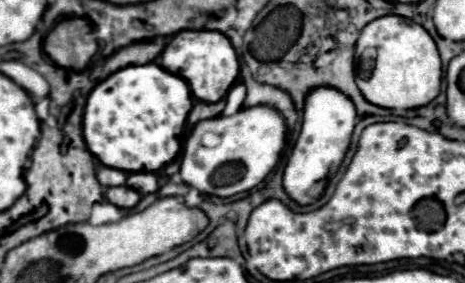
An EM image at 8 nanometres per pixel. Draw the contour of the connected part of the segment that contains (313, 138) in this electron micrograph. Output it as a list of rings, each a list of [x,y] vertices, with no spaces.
[[[318,87],[310,91],[304,105],[304,121],[300,137],[292,149],[288,165],[284,169],[282,187],[298,205],[312,205],[320,199],[328,185],[328,177],[340,167],[356,125],[354,103],[332,87]]]

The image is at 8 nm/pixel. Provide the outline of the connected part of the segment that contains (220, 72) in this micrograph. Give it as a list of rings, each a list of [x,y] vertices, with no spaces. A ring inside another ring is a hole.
[[[180,31],[172,37],[162,53],[162,67],[188,81],[192,93],[200,101],[220,101],[238,77],[236,51],[230,39],[220,31]]]

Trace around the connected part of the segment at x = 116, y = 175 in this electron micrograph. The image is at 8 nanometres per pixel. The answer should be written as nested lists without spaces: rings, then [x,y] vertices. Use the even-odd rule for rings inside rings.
[[[98,167],[98,181],[102,187],[114,187],[114,185],[124,185],[128,173],[122,173],[120,169],[110,169],[110,167]]]

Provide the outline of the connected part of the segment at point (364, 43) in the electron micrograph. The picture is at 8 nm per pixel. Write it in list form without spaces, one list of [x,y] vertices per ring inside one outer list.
[[[384,15],[370,21],[360,31],[356,43],[356,59],[360,59],[362,51],[368,47],[376,49],[376,65],[368,79],[356,81],[368,103],[384,109],[418,109],[436,99],[442,83],[442,65],[438,49],[426,29],[406,21],[404,17]]]

